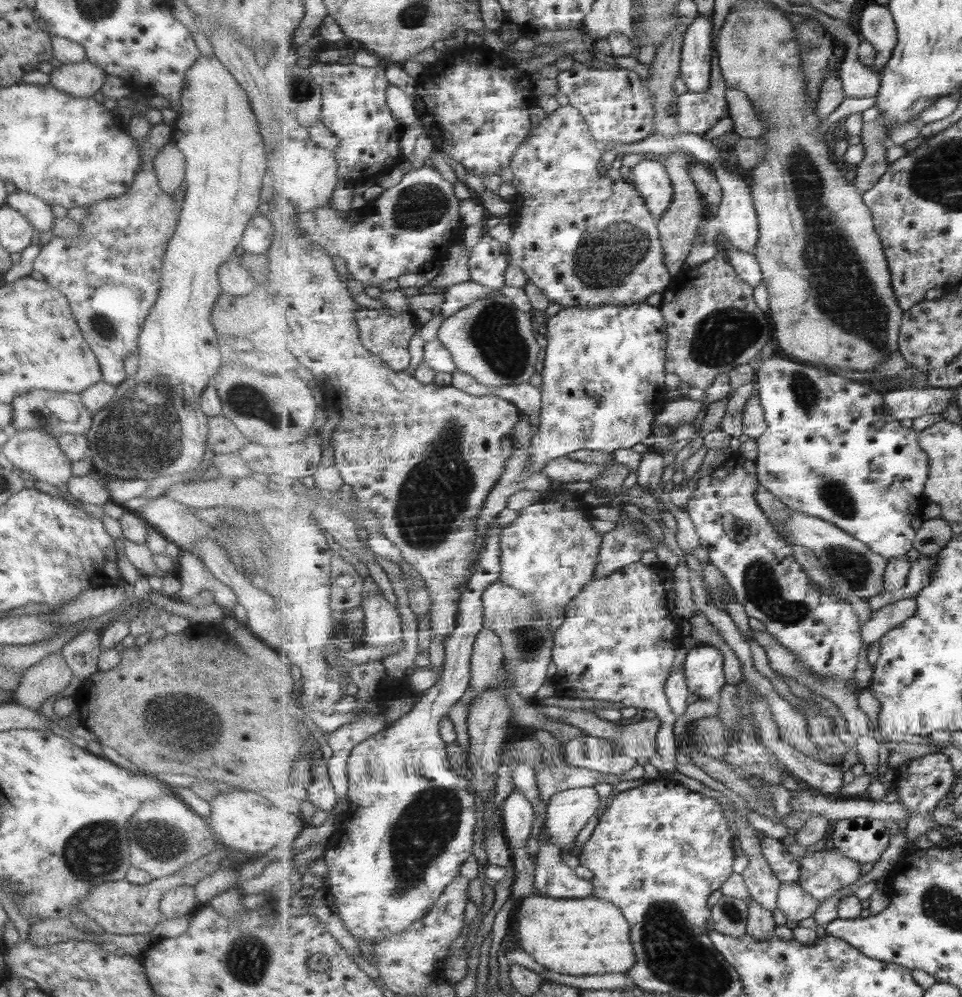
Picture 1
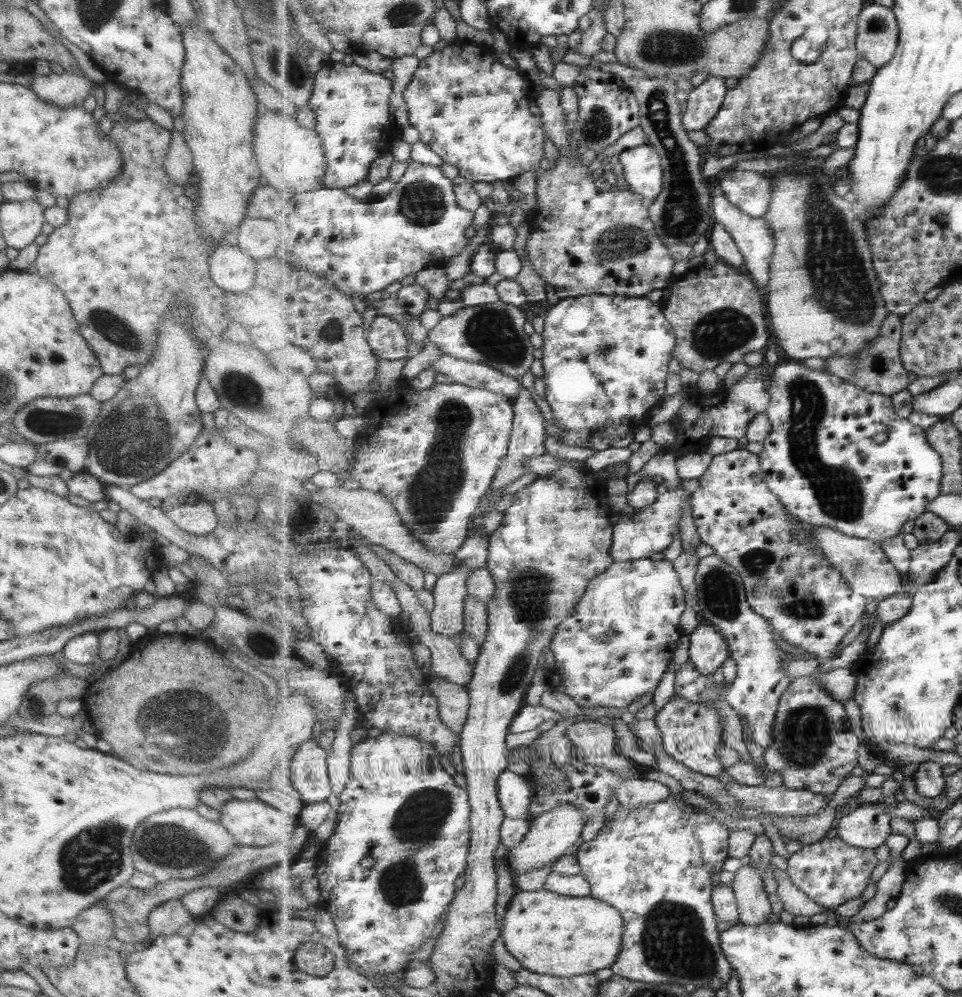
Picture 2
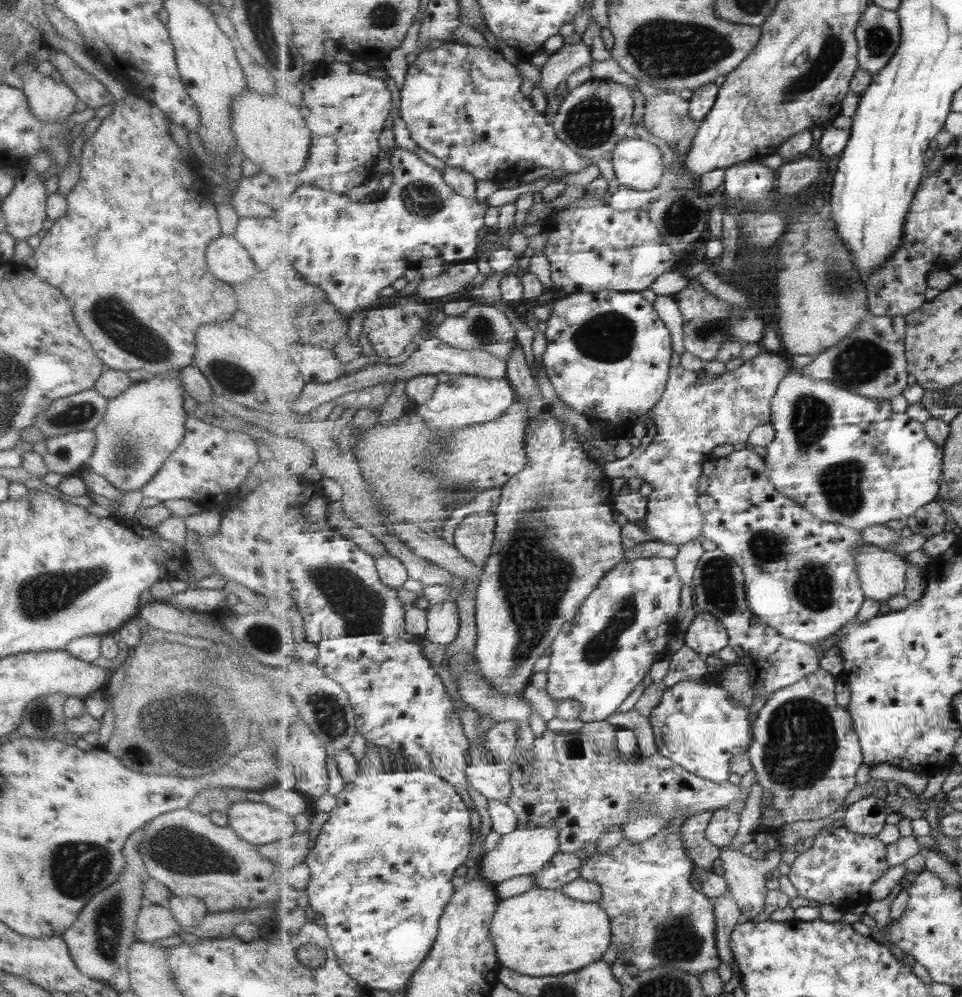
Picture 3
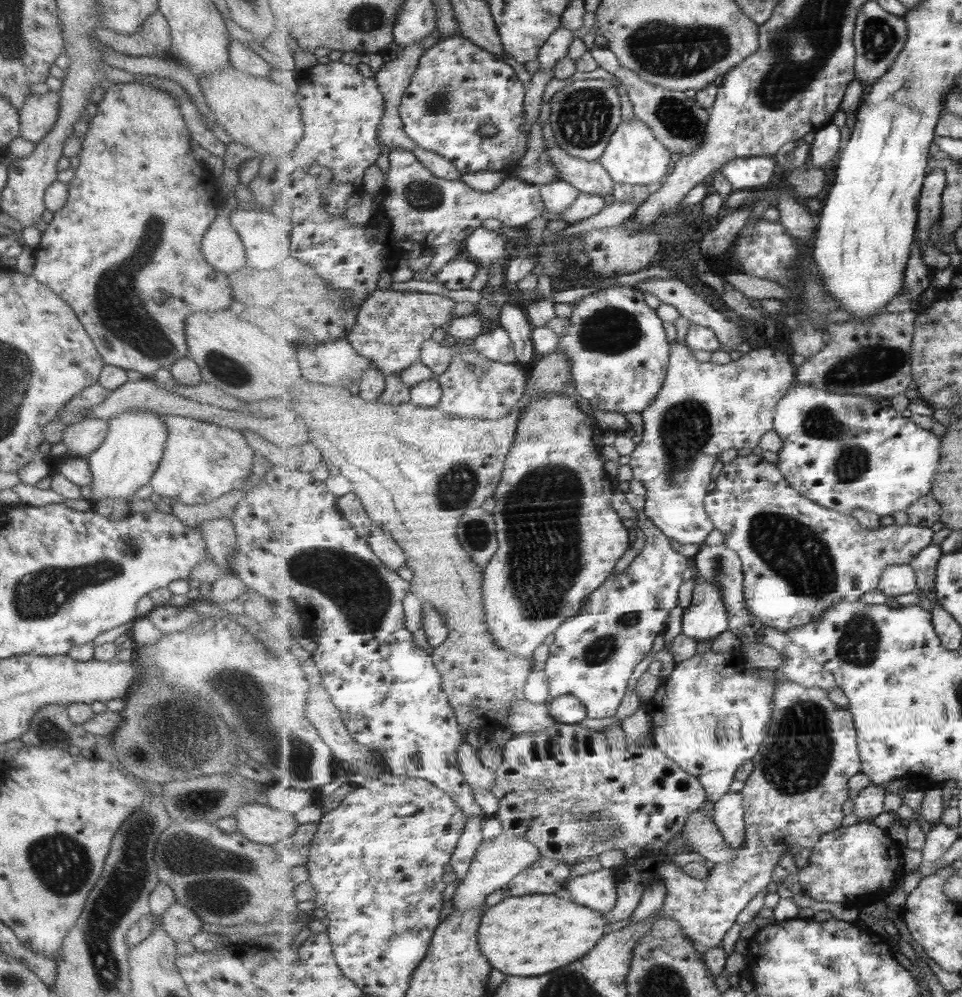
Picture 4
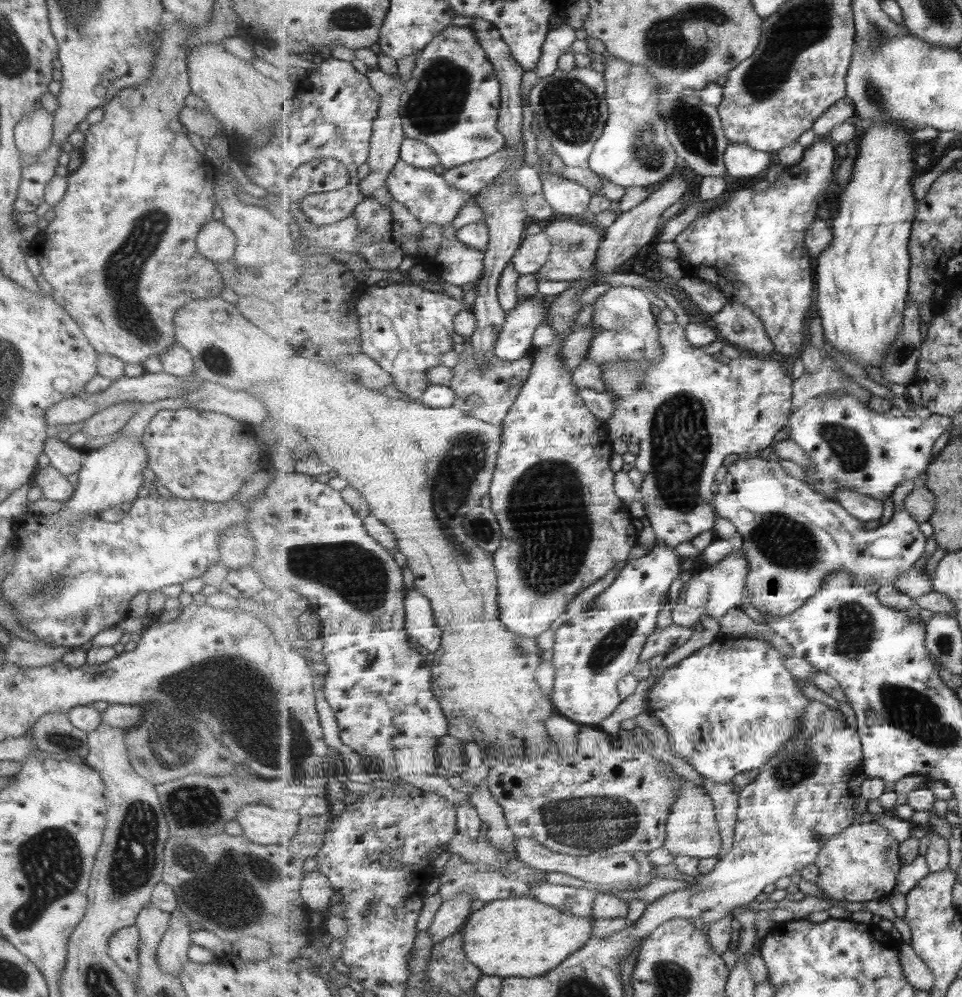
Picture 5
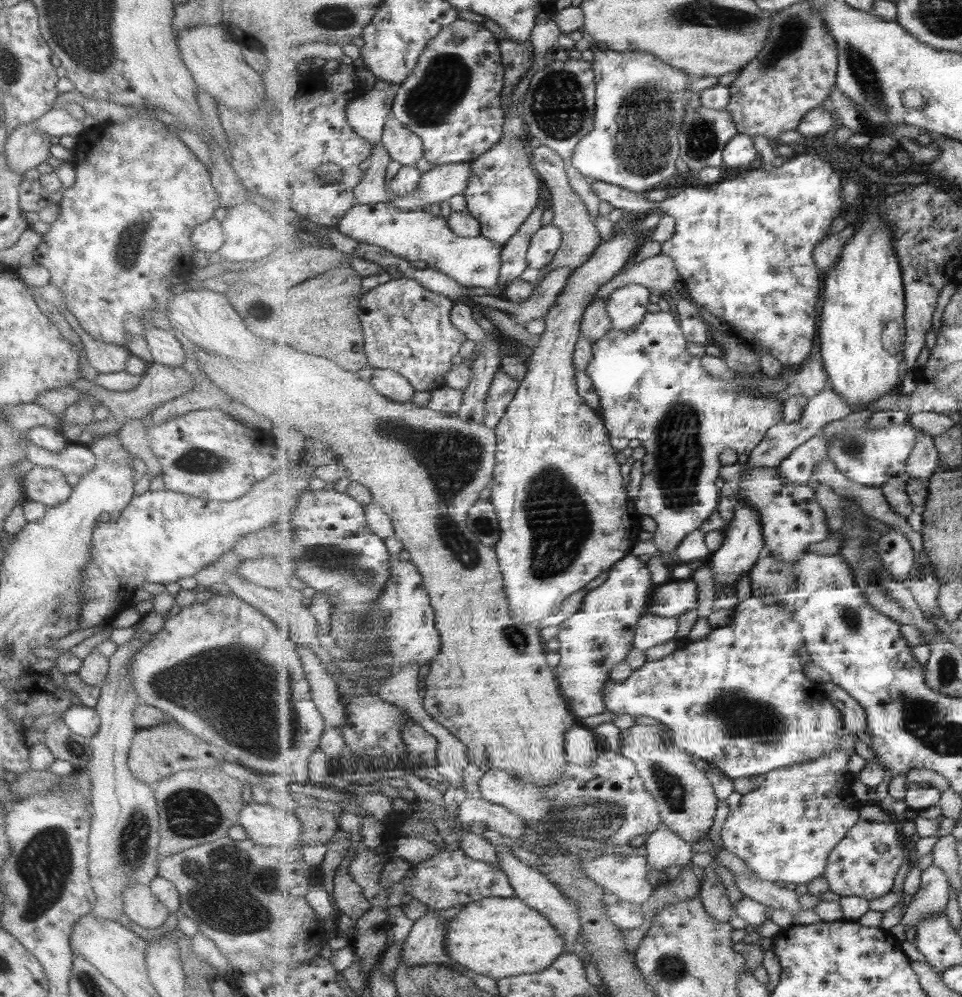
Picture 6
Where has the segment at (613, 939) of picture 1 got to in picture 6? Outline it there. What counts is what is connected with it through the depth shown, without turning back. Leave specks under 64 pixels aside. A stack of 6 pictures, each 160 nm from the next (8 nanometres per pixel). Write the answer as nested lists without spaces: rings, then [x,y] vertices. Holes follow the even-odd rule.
[[[518,897],[483,898],[480,902],[465,905],[449,920],[446,939],[447,953],[455,958],[455,962],[477,974],[497,978],[497,981],[499,978],[538,973],[567,953],[567,940],[558,933],[554,924]]]

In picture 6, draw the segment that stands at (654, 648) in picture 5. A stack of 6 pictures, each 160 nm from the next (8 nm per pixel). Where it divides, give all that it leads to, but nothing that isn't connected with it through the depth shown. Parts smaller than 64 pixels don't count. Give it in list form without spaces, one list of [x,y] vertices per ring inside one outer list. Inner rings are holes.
[[[645,613],[639,621],[637,633],[635,633],[634,646],[643,652],[665,644],[669,640],[677,640],[679,622],[677,617],[662,617]]]

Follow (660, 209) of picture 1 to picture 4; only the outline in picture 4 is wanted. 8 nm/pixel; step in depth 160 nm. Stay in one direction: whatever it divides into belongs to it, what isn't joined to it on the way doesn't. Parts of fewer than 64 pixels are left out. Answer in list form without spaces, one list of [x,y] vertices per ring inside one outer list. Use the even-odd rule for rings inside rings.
[[[639,117],[625,120],[613,134],[605,147],[599,161],[614,178],[615,183],[643,185],[659,182],[663,176],[668,176],[673,167],[673,154],[656,137],[654,130]]]

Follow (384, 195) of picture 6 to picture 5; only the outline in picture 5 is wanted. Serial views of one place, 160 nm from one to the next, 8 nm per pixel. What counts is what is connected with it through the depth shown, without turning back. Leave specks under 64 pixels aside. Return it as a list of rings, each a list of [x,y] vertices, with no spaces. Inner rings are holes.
[[[368,68],[366,76],[370,79],[371,86],[381,96],[378,117],[374,120],[374,131],[371,141],[370,157],[367,159],[369,174],[360,182],[360,189],[364,195],[370,196],[377,192],[383,184],[387,184],[390,174],[394,171],[396,164],[401,160],[401,147],[406,136],[402,118],[400,115],[401,95],[404,93],[407,82],[401,79],[401,74],[383,74],[377,68]]]

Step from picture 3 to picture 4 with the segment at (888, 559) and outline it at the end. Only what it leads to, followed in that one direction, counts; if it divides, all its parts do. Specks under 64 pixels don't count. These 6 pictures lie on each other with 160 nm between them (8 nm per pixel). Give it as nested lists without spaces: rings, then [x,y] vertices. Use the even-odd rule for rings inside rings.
[[[910,564],[890,566],[882,574],[881,582],[877,589],[887,593],[888,597],[895,598],[915,592],[915,590],[919,589],[915,569]]]

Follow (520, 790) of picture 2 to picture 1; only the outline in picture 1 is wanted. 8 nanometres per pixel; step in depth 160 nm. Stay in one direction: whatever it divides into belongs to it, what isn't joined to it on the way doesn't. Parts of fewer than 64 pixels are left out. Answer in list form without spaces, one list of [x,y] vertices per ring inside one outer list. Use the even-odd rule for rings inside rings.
[[[514,787],[514,791],[501,806],[506,836],[511,848],[528,848],[528,838],[533,830],[537,814],[534,804],[523,791]]]

